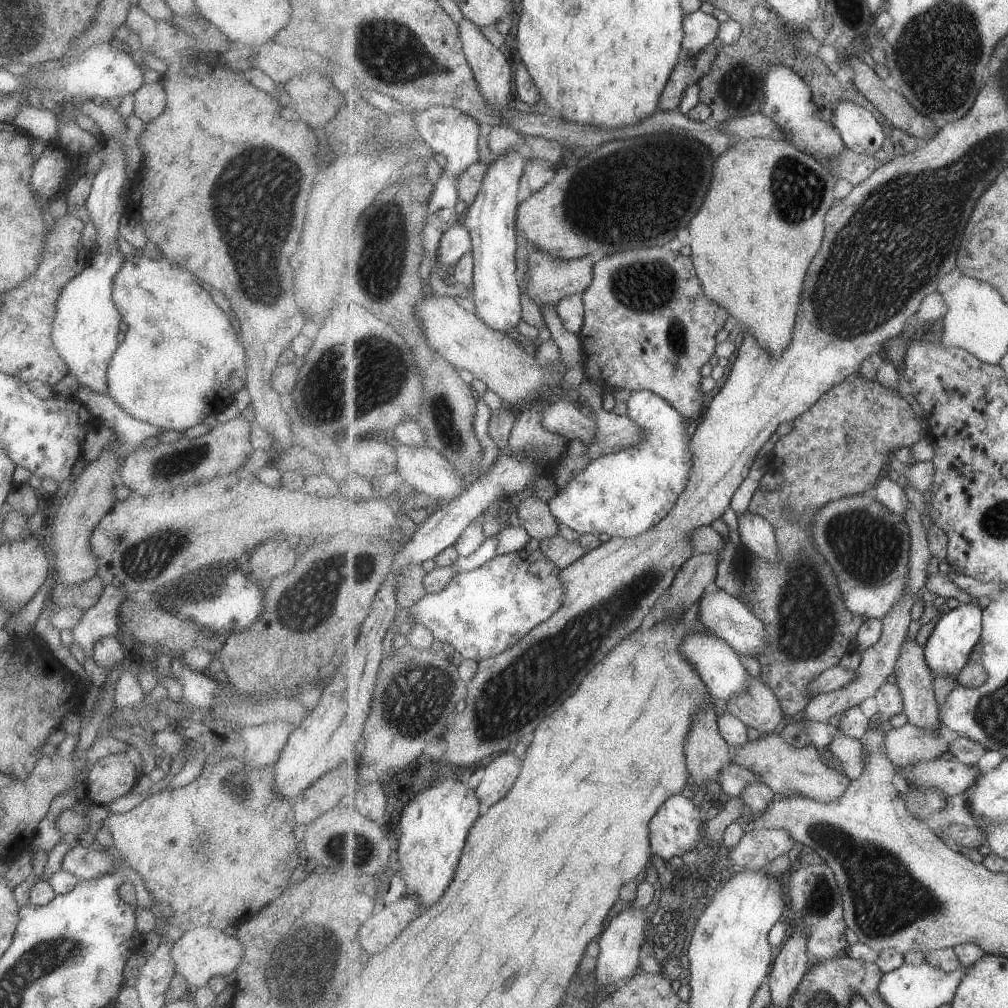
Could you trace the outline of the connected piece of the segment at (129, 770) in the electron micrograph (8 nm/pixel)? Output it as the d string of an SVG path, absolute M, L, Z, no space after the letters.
M125 752L110 754L98 759L86 780L88 798L93 805L108 806L131 792L142 776Z

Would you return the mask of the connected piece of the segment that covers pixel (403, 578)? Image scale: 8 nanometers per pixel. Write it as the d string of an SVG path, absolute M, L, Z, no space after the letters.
M420 564L406 568L404 572L398 572L398 604L400 608L412 609L428 595L425 583L428 573Z

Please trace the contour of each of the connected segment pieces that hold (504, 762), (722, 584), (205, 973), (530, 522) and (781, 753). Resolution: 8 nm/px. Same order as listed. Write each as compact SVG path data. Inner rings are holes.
M514 752L499 756L485 769L483 780L477 788L484 814L510 794L522 774L522 760Z
M729 507L722 519L729 526L730 541L726 543L722 551L722 560L718 566L718 578L715 583L719 589L725 590L728 594L738 598L740 602L744 602L745 598L741 598L738 594L741 593L742 580L735 572L735 561L738 558L737 547L742 542L739 532L739 516Z
M194 927L185 931L183 936L172 942L171 955L175 972L186 979L190 992L206 986L214 976L227 976L238 968L244 956L244 946L233 934L228 936L221 930L210 927Z
M530 495L521 502L517 522L521 523L532 538L541 541L560 534L560 522L547 501Z
M780 734L760 736L758 740L752 740L742 748L731 747L731 749L734 763L760 774L761 782L782 796L792 797L794 794L800 794L800 796L810 796L816 800L842 800L842 796L852 786L853 780L850 776L822 762L823 756L819 748L814 745L796 748Z

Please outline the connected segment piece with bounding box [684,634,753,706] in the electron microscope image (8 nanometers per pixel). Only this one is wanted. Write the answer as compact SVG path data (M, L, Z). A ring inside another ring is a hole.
M706 634L690 636L684 642L684 652L690 656L690 660L702 672L704 682L706 682L716 700L723 706L730 700L734 700L736 696L750 692L753 676L750 675L750 670L746 668L746 664L740 660L740 656L736 654L736 650L727 640L718 640L716 636L708 638Z

